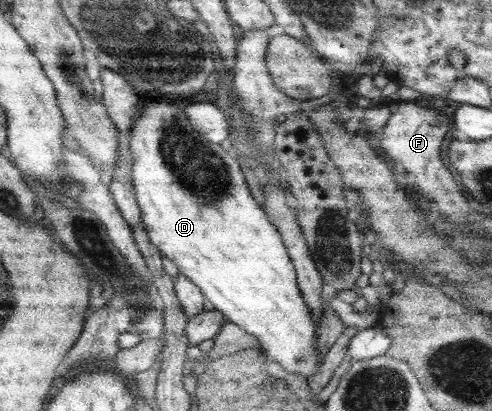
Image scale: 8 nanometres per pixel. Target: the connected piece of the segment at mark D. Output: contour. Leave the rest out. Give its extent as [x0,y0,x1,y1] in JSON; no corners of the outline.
[128,102,320,378]

